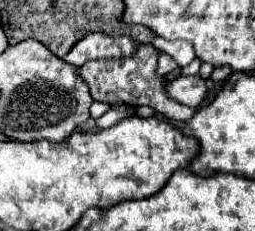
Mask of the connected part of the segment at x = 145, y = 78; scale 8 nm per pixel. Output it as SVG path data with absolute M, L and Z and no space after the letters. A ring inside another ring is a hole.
M141 44L141 48L137 48L137 52L129 56L129 60L89 60L89 64L83 64L79 68L79 76L89 86L89 92L97 102L105 102L111 106L151 106L169 120L185 122L193 116L193 110L169 98L167 92L159 86L161 78L157 76L157 56L159 52L151 44Z

